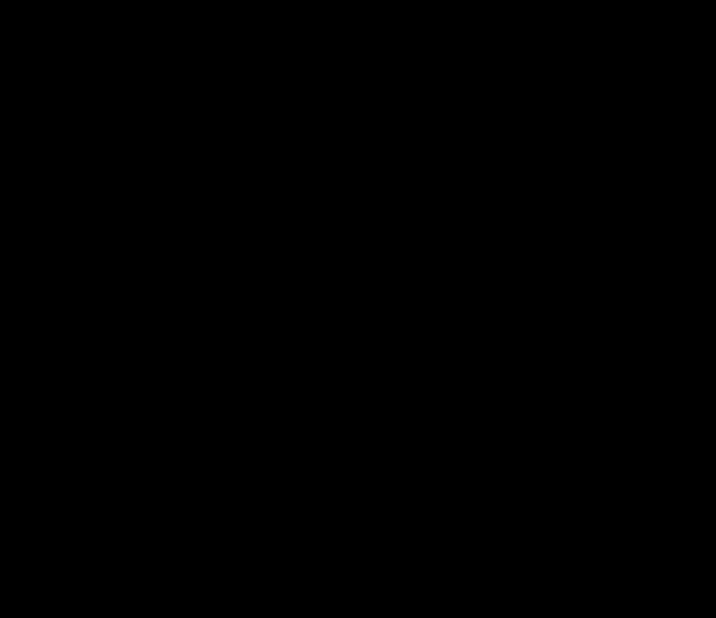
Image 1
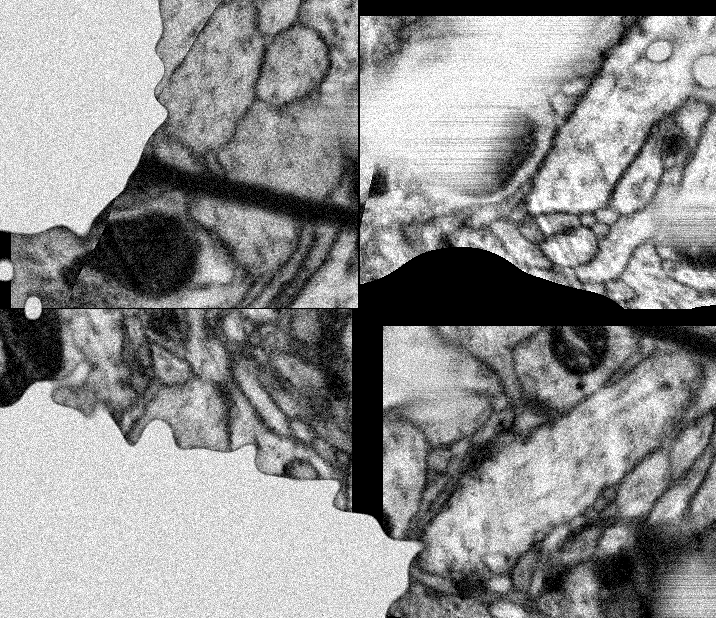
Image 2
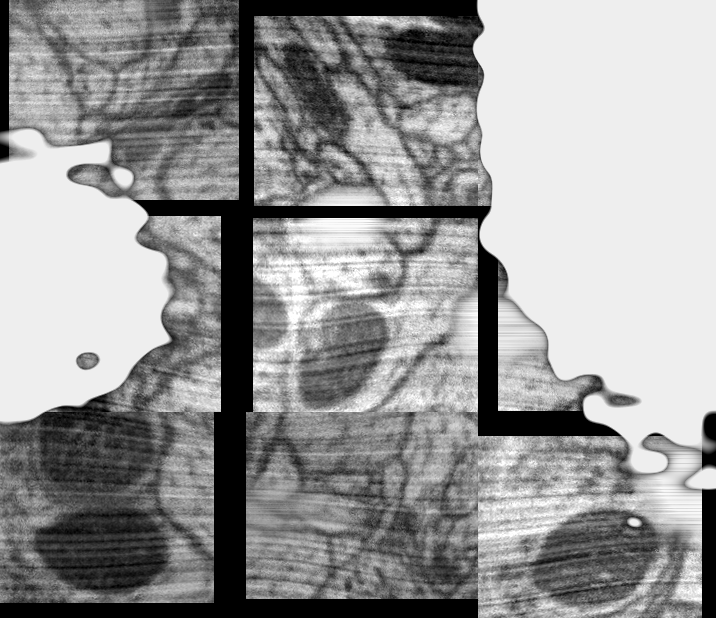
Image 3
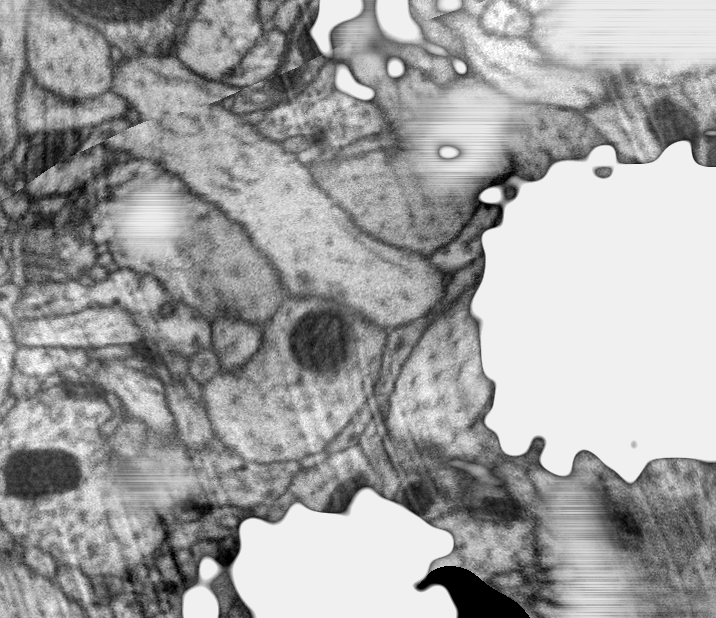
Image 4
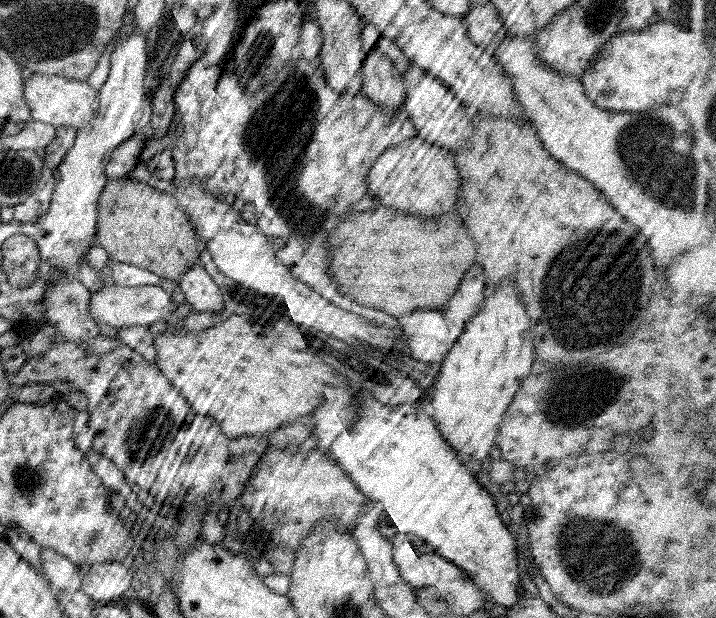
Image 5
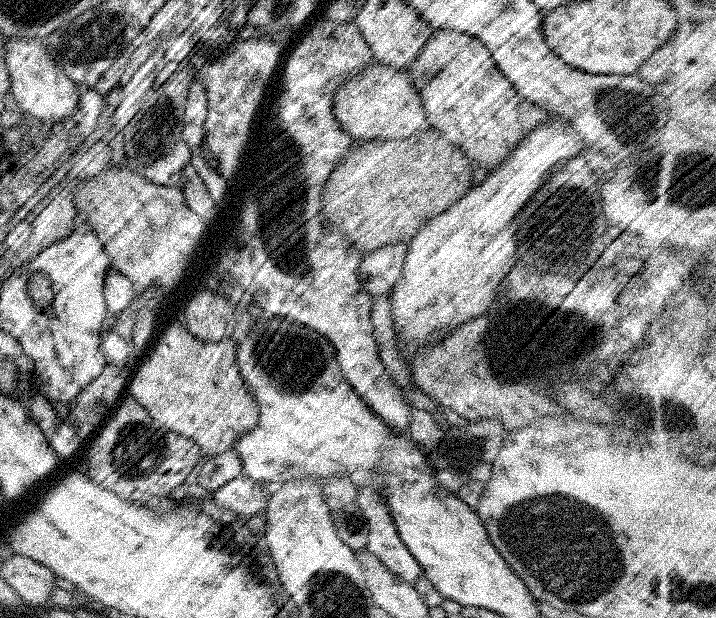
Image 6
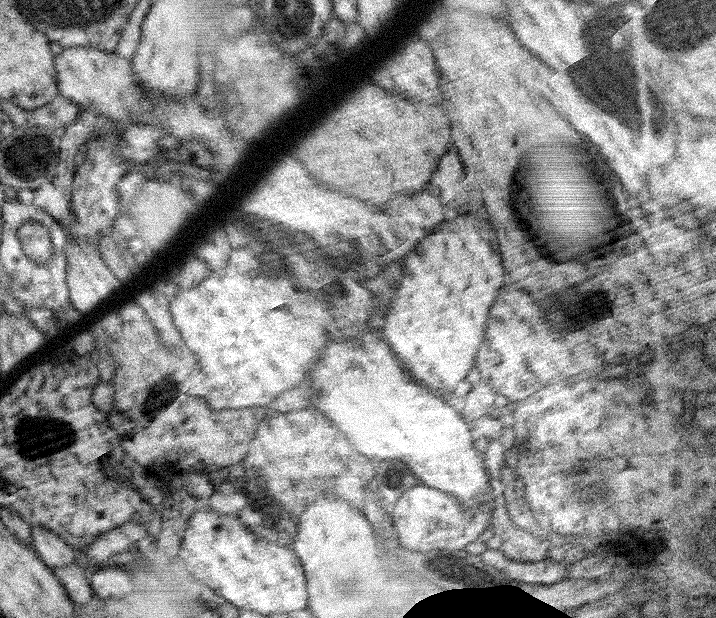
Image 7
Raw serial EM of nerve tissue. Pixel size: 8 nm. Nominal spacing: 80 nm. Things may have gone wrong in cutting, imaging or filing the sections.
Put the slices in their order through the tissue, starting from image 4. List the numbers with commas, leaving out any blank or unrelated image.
4, 7, 5, 3, 2, 6

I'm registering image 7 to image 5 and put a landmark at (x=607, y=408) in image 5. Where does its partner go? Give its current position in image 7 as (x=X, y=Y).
(x=599, y=322)

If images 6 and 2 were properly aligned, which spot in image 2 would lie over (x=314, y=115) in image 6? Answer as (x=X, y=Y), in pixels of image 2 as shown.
(x=348, y=56)

